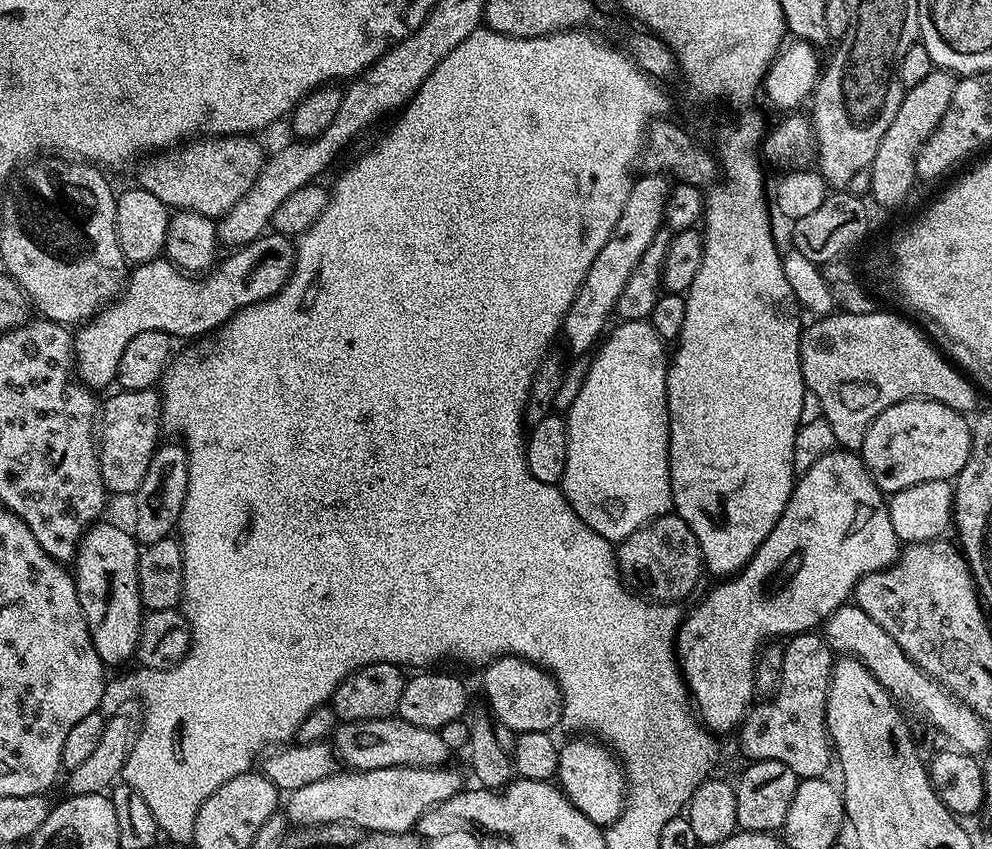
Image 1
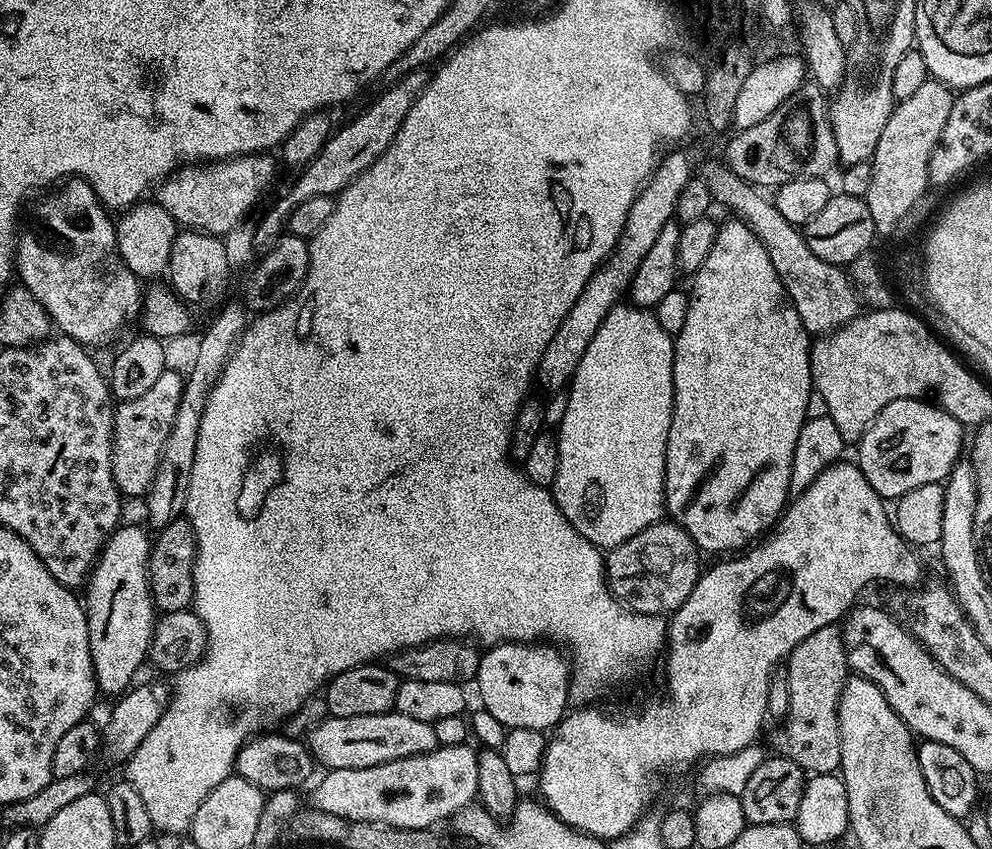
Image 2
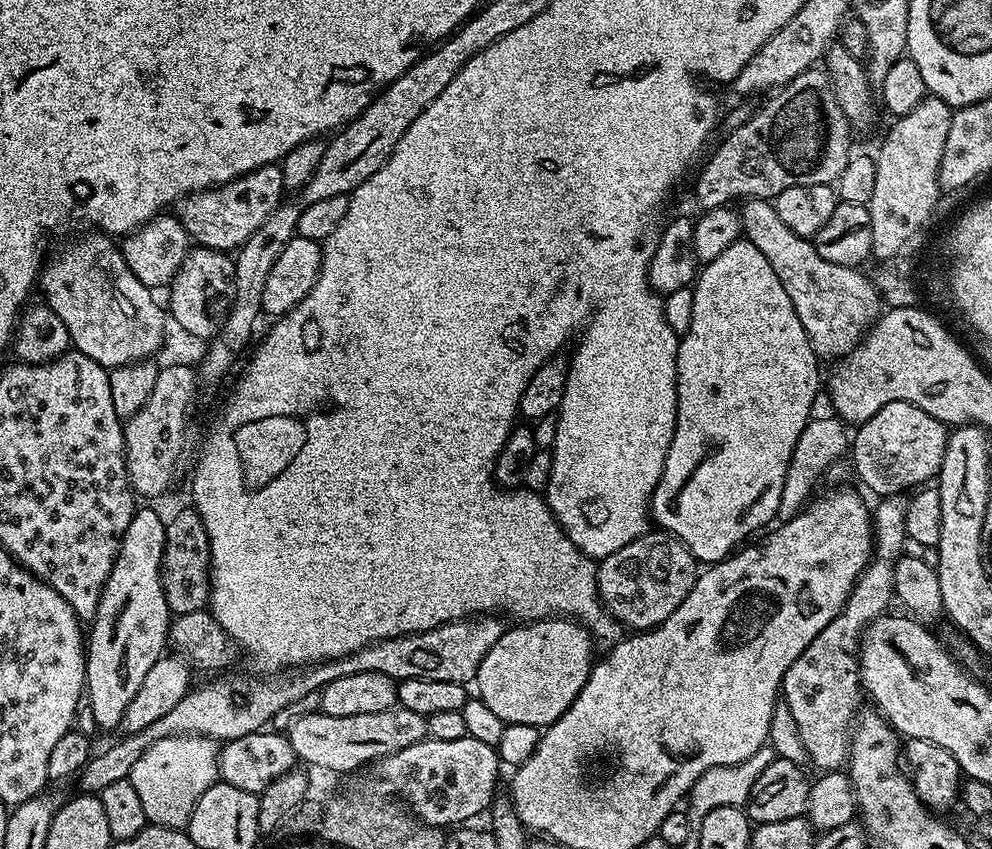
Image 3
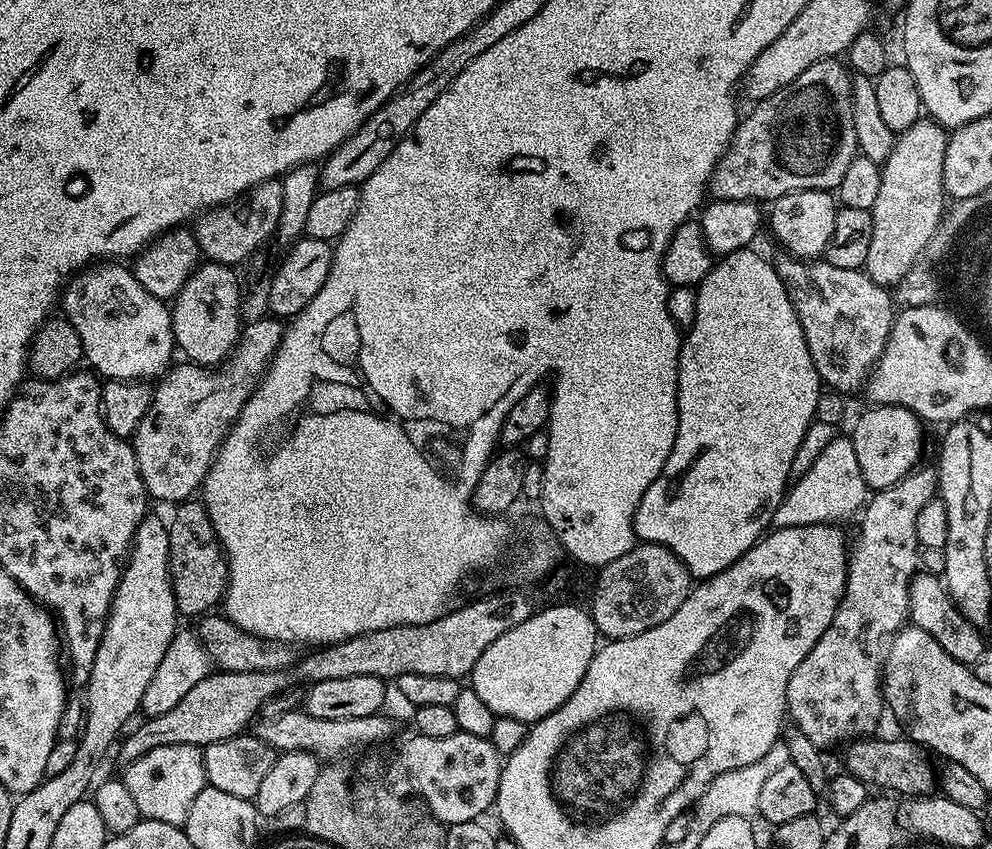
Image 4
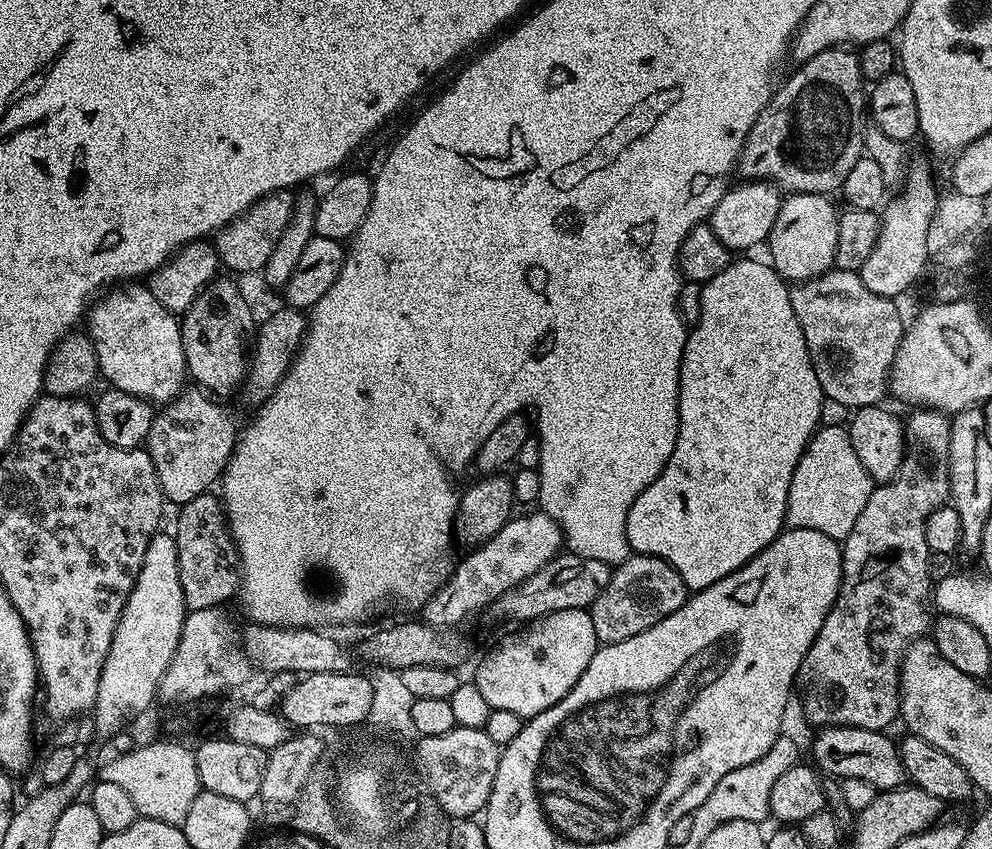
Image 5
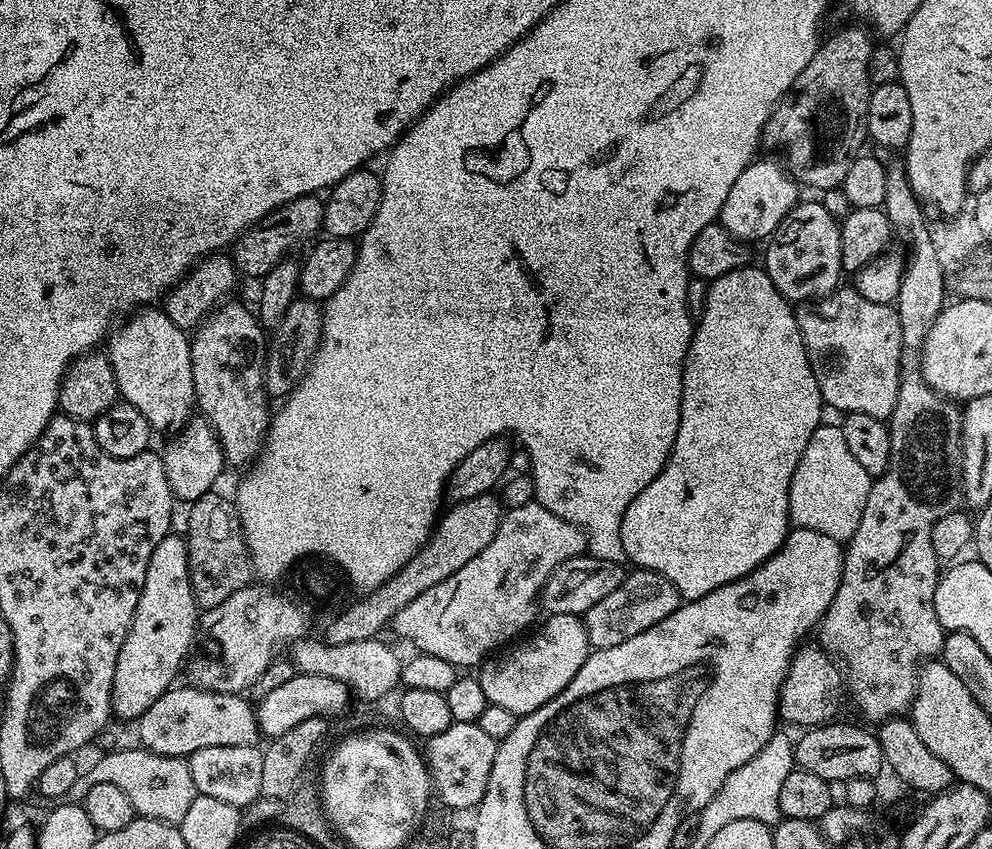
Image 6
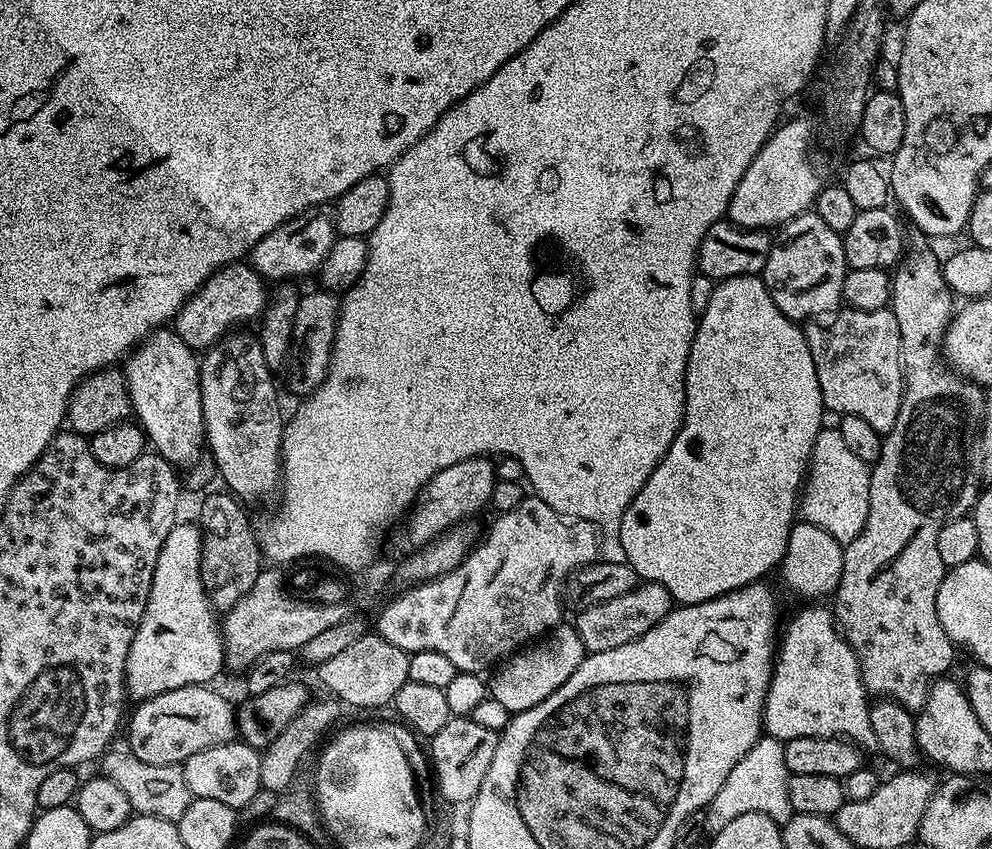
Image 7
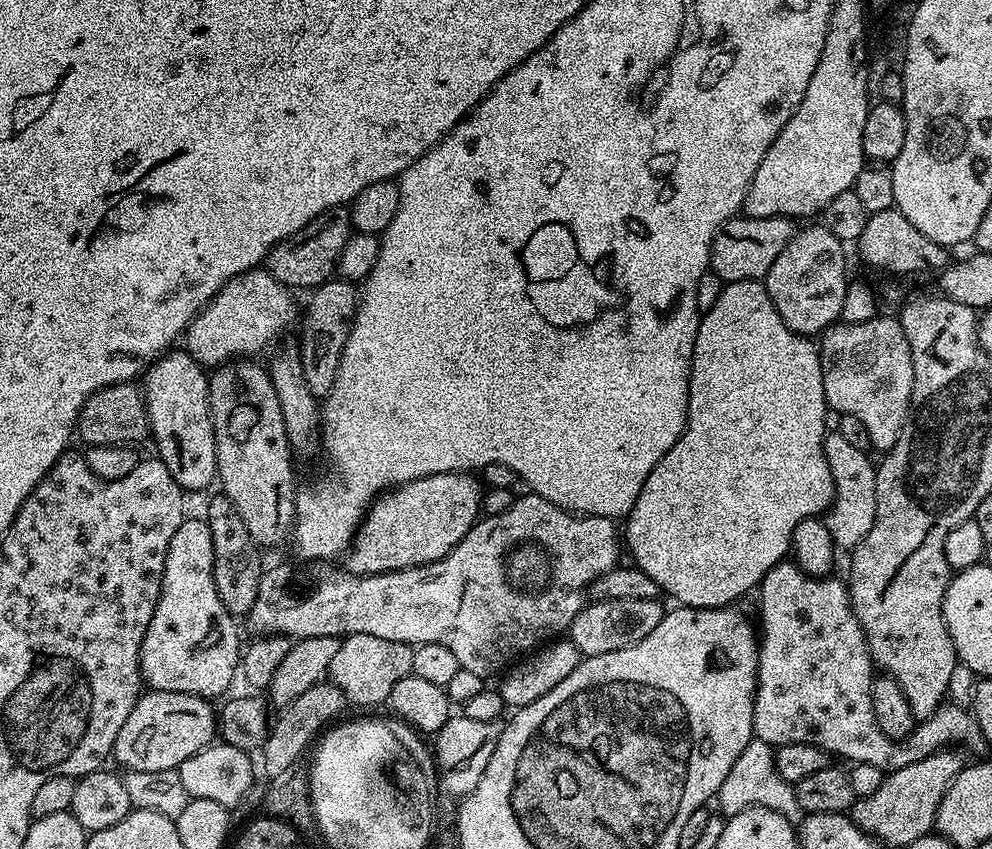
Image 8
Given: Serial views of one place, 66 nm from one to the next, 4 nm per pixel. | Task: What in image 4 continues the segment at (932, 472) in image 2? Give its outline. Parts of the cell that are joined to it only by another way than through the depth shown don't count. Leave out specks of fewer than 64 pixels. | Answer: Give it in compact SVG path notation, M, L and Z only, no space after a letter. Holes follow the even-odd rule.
M882 404L869 409L869 412L857 418L850 439L867 487L879 490L894 486L894 482L908 475L921 463L920 451L924 448L925 425L920 417L900 404Z

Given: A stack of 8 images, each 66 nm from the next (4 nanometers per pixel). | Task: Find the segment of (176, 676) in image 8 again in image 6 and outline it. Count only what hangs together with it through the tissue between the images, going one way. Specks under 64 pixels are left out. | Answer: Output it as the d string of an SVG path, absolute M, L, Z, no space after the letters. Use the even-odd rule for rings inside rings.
M176 535L162 538L158 550L150 554L142 598L138 598L132 625L114 666L112 711L117 721L139 721L151 704L177 683L176 675L184 659L186 664L193 655L196 632L198 636L198 609L188 573L188 542L183 535Z

